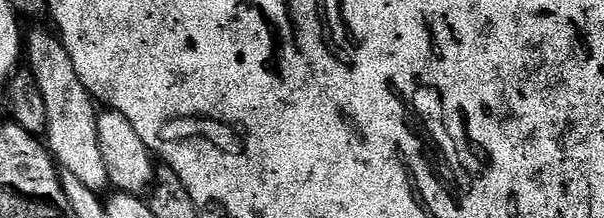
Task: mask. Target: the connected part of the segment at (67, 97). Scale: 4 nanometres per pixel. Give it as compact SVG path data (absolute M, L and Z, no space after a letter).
M35 29L25 37L25 65L37 83L41 99L45 101L45 145L58 168L65 169L63 171L75 176L89 189L102 191L108 188L105 159L101 159L101 147L97 143L97 105L81 79L77 79L69 51L65 51L62 41L54 32Z

